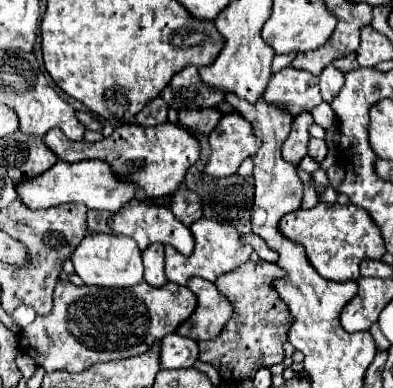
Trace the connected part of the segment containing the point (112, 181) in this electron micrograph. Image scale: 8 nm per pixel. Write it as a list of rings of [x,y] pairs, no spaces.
[[[58,161],[42,177],[18,183],[18,197],[28,209],[48,209],[62,203],[82,203],[88,209],[100,209],[100,211],[104,209],[116,213],[128,201],[134,199],[138,189],[140,189],[138,185],[118,179],[106,161],[78,161],[78,163]]]

